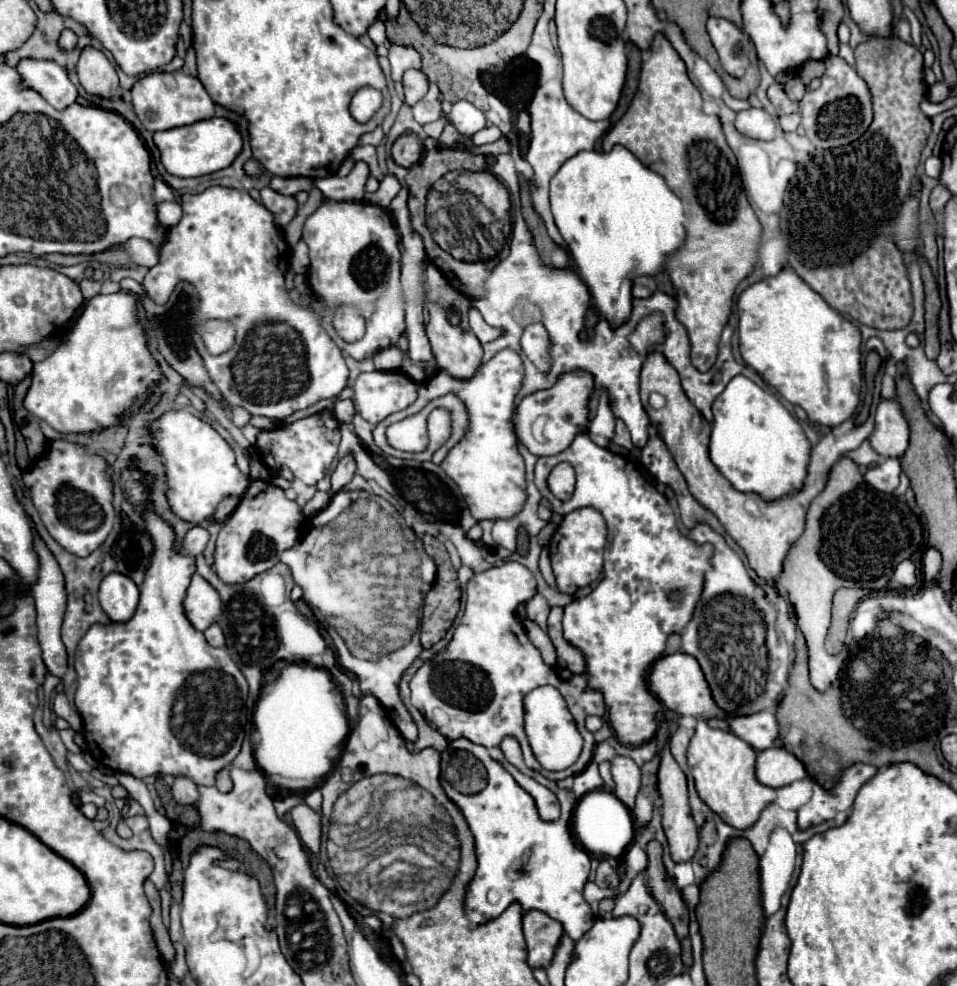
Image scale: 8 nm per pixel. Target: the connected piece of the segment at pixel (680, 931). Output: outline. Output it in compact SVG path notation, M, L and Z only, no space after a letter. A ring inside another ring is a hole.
M651 840L647 844L647 856L649 856L649 866L647 866L647 886L655 900L663 906L669 922L673 924L677 938L681 940L683 948L683 964L689 968L693 964L691 956L691 944L689 944L689 910L687 904L681 898L681 892L673 878L667 874L663 866L663 848L657 840Z

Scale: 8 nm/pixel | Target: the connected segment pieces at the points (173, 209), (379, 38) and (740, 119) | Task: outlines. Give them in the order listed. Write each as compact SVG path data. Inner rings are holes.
M159 202L157 204L157 222L163 224L163 226L173 226L177 224L177 220L181 218L181 206L177 202Z
M377 20L371 28L369 28L369 38L379 46L379 44L383 44L385 40L387 40L387 36L385 36L385 24L381 22L381 20Z
M749 108L737 112L737 130L745 136L753 136L757 140L773 140L777 138L777 126L773 118L761 108Z

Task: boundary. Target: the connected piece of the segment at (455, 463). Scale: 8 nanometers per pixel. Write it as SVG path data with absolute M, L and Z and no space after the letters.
M501 350L495 358L483 364L469 380L445 380L445 394L455 394L467 408L469 430L447 452L441 462L443 472L459 486L471 516L481 520L509 520L521 512L527 499L525 492L525 463L518 451L513 428L515 394L523 380L523 364L517 352Z

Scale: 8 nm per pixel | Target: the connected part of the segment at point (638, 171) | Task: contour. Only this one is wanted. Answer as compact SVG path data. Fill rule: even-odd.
M617 144L611 152L581 150L579 154L569 158L559 168L559 172L553 176L549 196L551 196L551 210L553 210L553 216L555 216L555 224L561 232L561 236L565 238L565 242L569 246L569 252L575 258L575 264L579 266L579 276L585 280L585 284L591 290L591 296L595 298L595 306L601 310L603 318L607 318L613 326L625 322L629 318L629 312L631 312L631 278L635 278L635 276L655 276L663 268L663 262L667 260L667 256L671 256L685 240L685 228L683 228L683 220L681 220L681 200L667 188L665 180L657 172L651 172L631 150L627 150L621 144Z

